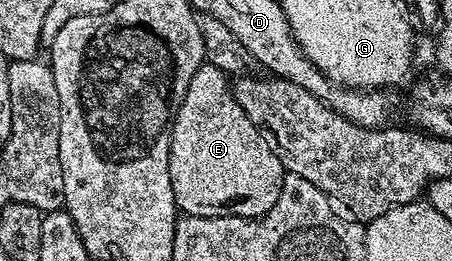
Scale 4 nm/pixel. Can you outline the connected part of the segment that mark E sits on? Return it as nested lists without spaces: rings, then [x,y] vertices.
[[[208,64],[191,76],[187,96],[173,117],[169,171],[178,211],[200,218],[261,217],[279,200],[287,173],[273,143],[239,108],[230,75]]]

